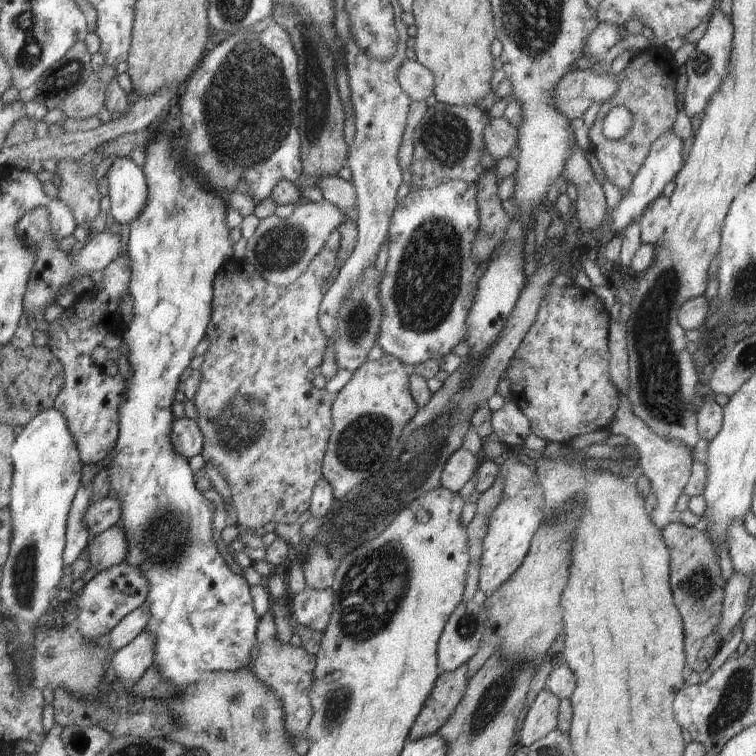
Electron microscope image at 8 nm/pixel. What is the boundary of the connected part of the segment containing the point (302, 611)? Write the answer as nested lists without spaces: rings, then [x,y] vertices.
[[[306,587],[303,591],[294,594],[290,601],[296,625],[302,624],[316,632],[322,632],[328,626],[334,610],[333,591],[330,588],[314,590]]]

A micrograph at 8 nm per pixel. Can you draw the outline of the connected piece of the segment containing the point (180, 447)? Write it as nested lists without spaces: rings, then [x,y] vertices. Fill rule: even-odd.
[[[186,417],[175,418],[170,442],[172,442],[176,454],[184,456],[186,460],[200,454],[204,448],[204,436],[202,436],[197,422]]]

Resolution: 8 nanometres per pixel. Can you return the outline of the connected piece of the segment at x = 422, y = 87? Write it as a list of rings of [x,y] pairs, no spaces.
[[[406,59],[398,72],[398,84],[414,100],[426,100],[434,94],[434,76],[418,61]]]

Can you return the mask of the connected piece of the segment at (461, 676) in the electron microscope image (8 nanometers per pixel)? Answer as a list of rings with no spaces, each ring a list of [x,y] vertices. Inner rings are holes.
[[[467,664],[452,672],[440,671],[428,700],[424,702],[414,726],[410,729],[407,740],[434,736],[438,729],[446,724],[468,688],[469,679],[466,674]]]

